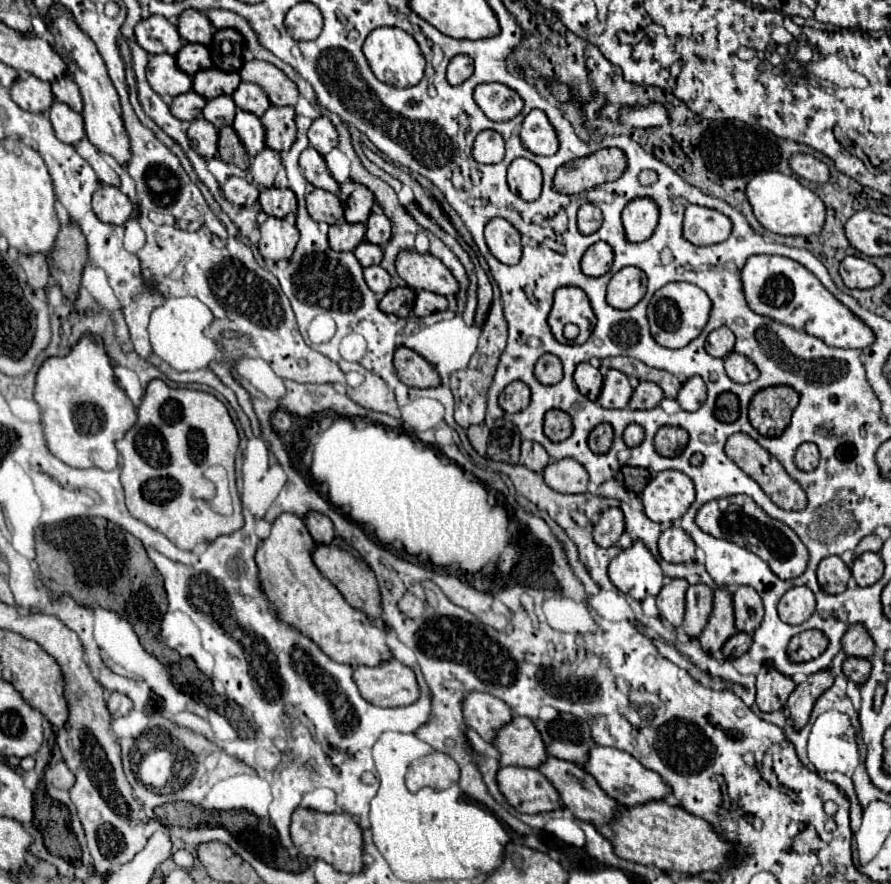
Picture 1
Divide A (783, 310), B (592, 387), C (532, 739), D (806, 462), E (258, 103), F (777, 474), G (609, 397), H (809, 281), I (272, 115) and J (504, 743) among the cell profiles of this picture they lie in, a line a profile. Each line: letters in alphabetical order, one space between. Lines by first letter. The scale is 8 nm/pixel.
A H
B
C J
D
E
F
G
I

